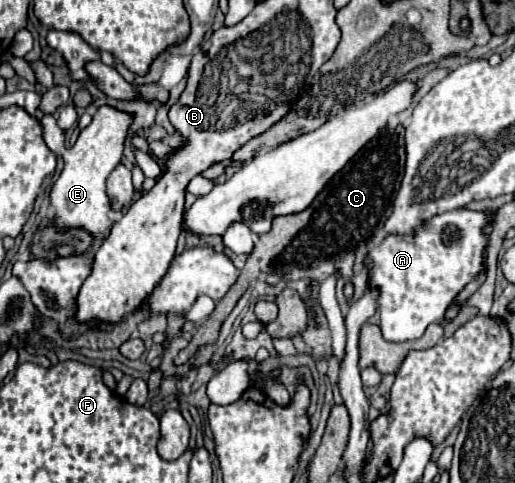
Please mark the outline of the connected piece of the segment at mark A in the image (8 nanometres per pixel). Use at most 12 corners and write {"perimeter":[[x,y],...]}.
{"perimeter":[[488,215],[370,249],[386,341],[418,339],[482,271]]}

